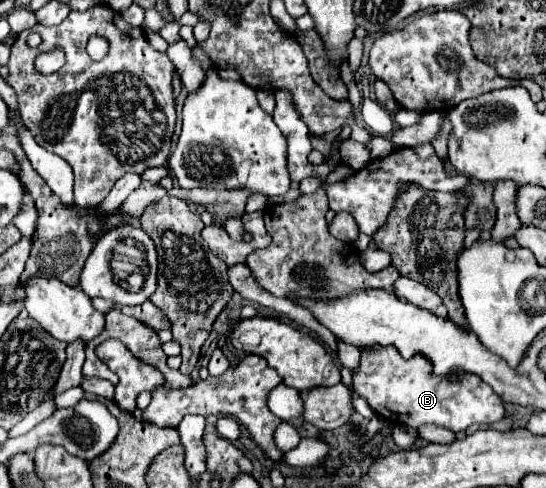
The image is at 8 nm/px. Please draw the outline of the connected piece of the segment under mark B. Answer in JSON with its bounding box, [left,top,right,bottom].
[353,347,505,431]

